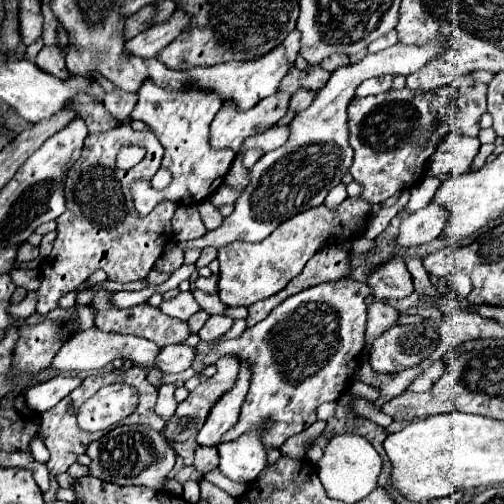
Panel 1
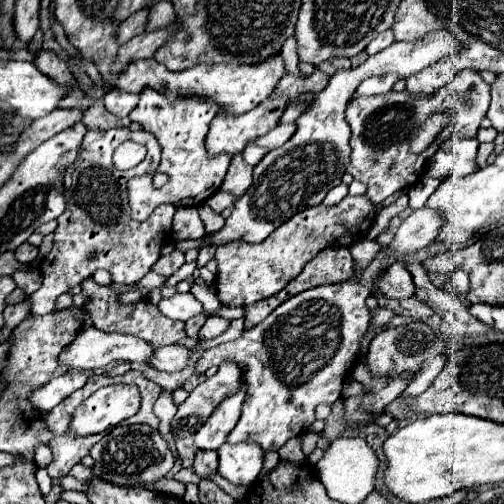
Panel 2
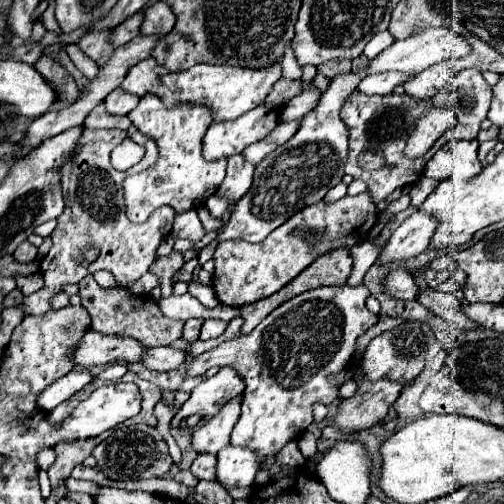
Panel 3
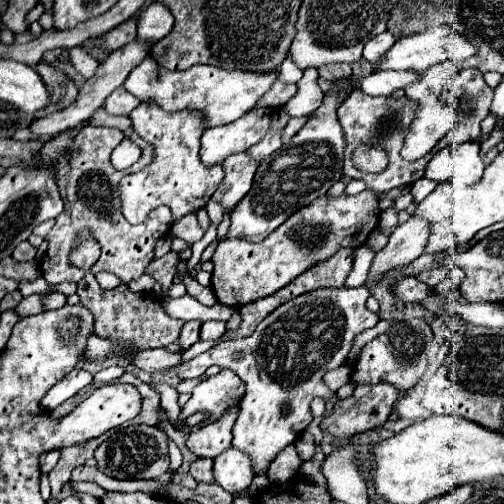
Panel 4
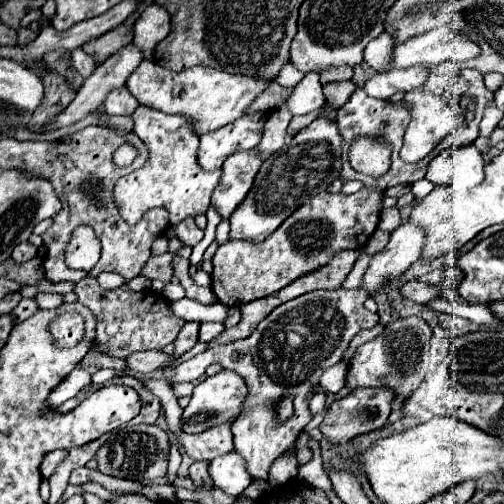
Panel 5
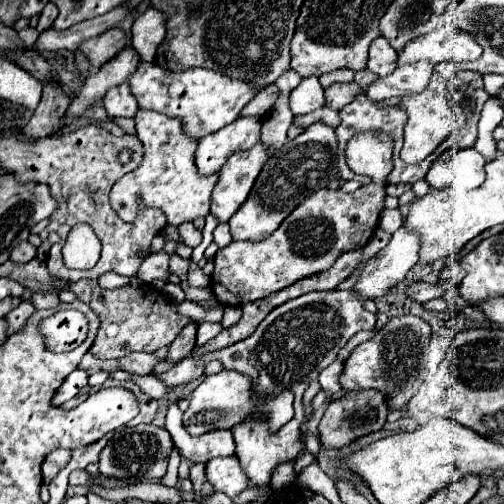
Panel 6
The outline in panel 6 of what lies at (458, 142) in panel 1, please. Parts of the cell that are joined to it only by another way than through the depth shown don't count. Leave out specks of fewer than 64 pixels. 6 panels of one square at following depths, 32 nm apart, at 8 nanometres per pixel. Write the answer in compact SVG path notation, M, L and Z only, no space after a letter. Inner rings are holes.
M476 148L446 150L432 162L426 182L432 188L446 188L452 184L476 188L480 182L484 182L484 164L486 160Z

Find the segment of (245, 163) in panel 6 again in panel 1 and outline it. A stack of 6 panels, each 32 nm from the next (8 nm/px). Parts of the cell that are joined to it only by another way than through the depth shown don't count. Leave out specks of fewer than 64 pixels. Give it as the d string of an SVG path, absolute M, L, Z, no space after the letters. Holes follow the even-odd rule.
M236 156L230 170L228 170L228 176L226 176L226 182L238 190L244 190L246 184L248 184L248 170L242 168L242 158Z

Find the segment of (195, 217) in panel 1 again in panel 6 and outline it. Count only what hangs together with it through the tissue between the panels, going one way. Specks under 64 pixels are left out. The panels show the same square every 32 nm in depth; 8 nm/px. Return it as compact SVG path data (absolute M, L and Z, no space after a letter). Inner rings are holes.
M192 222L180 224L180 226L178 226L178 234L180 234L180 240L182 240L186 246L190 246L190 248L194 248L194 246L198 246L198 244L202 242L202 232L200 232Z

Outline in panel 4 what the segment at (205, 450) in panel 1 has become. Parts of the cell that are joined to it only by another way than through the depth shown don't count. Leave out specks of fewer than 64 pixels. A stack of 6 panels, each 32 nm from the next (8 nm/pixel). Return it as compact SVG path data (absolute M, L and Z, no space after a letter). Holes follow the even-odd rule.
M198 458L198 460L192 462L192 466L190 466L190 474L192 474L198 482L212 482L212 480L214 480L212 466L214 466L214 458Z

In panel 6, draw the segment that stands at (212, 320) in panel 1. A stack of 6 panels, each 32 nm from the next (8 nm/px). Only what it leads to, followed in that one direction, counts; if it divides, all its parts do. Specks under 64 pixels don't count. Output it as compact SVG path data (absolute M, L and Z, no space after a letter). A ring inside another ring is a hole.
M202 322L202 324L198 324L196 344L206 344L210 338L218 336L222 330L224 330L222 324L214 324L214 322Z

